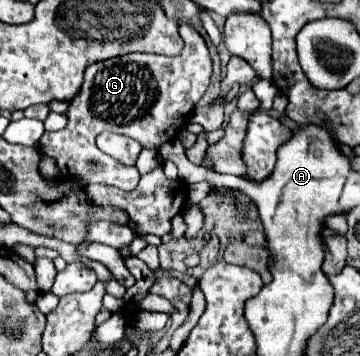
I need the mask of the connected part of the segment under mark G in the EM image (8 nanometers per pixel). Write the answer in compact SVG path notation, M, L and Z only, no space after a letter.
M181 23L179 33L185 47L177 57L129 53L87 67L85 83L67 111L67 127L55 133L45 131L37 145L41 153L57 161L63 177L79 177L85 185L103 183L123 191L133 191L137 187L139 171L101 153L95 145L95 137L103 131L125 133L141 141L143 147L157 151L177 135L177 127L187 121L187 115L207 91L213 65L203 37L189 23Z

